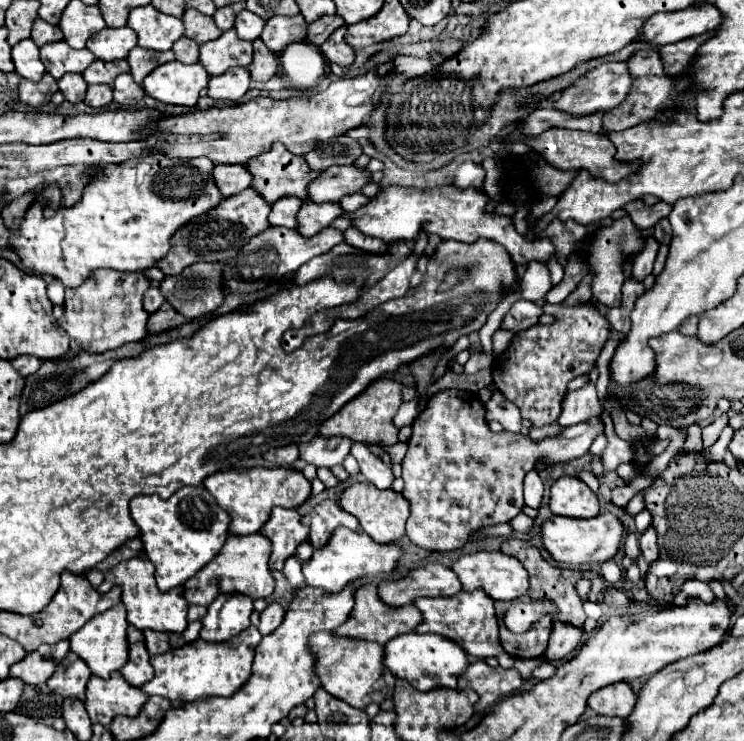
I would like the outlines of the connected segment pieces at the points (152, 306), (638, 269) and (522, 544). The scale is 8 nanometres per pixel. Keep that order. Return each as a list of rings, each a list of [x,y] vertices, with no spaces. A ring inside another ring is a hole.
[[[150,287],[150,289],[146,291],[146,297],[142,297],[142,305],[144,305],[144,309],[146,309],[148,313],[158,311],[158,307],[160,307],[162,303],[164,303],[164,297],[162,297],[162,293],[160,293],[158,287]]]
[[[648,237],[644,251],[640,255],[636,255],[636,259],[632,263],[630,277],[634,277],[634,281],[644,281],[644,277],[648,277],[652,273],[656,251],[658,251],[658,243],[654,241],[654,237]]]
[[[506,539],[500,547],[502,553],[510,555],[510,557],[516,557],[524,569],[528,571],[530,575],[530,587],[526,591],[524,597],[520,597],[520,601],[536,601],[536,599],[548,599],[548,601],[554,601],[556,607],[558,607],[558,619],[564,621],[564,623],[570,623],[574,627],[584,627],[584,621],[586,621],[586,613],[582,609],[582,599],[580,595],[576,593],[576,581],[586,577],[592,581],[592,589],[590,589],[590,601],[598,601],[602,597],[602,591],[604,591],[604,579],[598,577],[598,573],[594,571],[572,571],[572,569],[558,569],[554,565],[550,565],[548,561],[542,559],[540,551],[536,547],[532,547],[528,541],[522,541],[522,539]]]

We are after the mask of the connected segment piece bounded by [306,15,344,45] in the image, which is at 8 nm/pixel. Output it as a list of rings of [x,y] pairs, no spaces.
[[[326,15],[326,17],[322,17],[322,19],[318,19],[318,21],[314,21],[314,23],[308,25],[308,37],[306,39],[310,43],[314,43],[314,45],[322,45],[330,37],[330,33],[334,29],[342,27],[342,25],[344,25],[342,17],[338,17],[338,15]]]

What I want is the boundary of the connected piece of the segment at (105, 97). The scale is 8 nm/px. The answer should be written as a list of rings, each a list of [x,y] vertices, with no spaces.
[[[88,85],[86,91],[86,105],[90,107],[106,107],[112,103],[112,87],[110,85]]]

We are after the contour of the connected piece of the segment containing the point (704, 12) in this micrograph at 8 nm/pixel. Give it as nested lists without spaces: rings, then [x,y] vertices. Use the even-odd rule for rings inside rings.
[[[704,3],[700,7],[692,5],[674,13],[658,13],[646,21],[640,41],[650,45],[668,45],[676,43],[684,37],[696,37],[706,31],[718,29],[722,21],[722,13],[714,9],[712,3]]]

